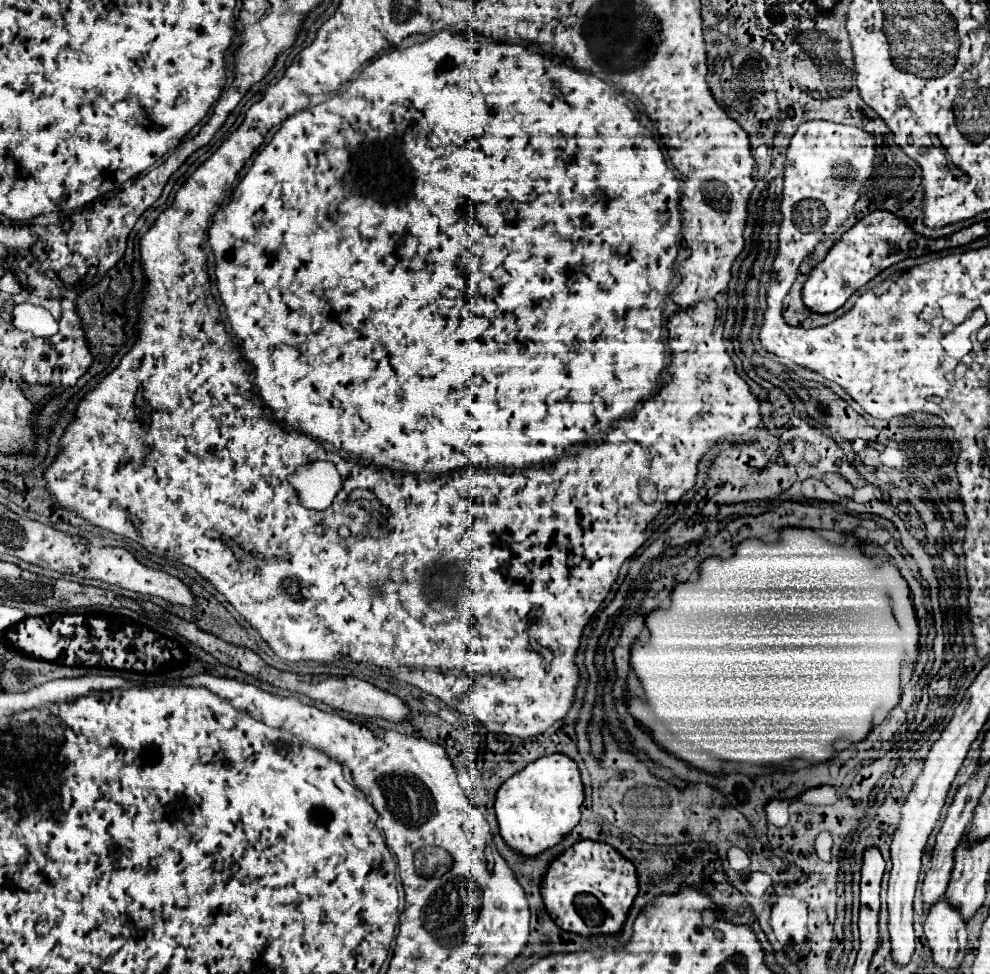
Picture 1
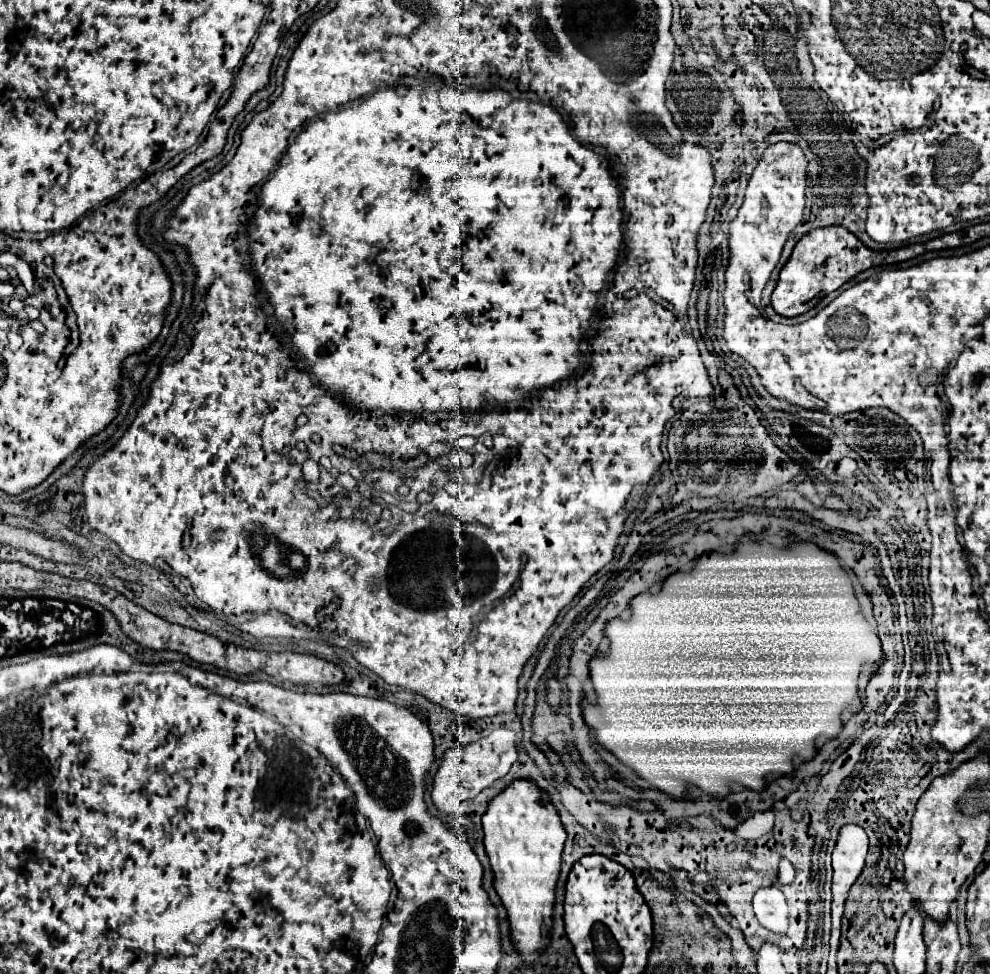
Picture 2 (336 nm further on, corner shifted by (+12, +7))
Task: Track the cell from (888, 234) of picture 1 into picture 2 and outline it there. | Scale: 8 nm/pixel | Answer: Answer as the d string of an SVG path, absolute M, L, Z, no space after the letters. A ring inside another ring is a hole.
M840 225L814 229L796 243L788 263L780 271L778 285L772 293L772 307L776 309L776 313L780 313L784 317L802 315L802 313L810 311L812 307L816 307L818 299L836 291L846 281L850 281L858 273L866 271L868 267L880 265L880 263L900 263L900 261L906 261L920 253L924 253L922 245L910 245L910 247L902 247L902 249L894 249L894 251L872 251L872 249L864 247L856 235L848 233L848 229L844 229Z

